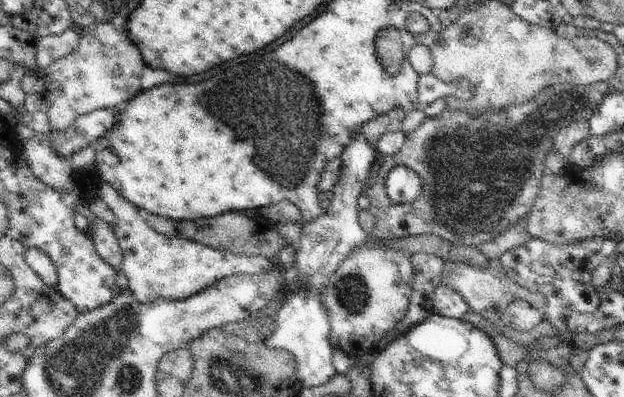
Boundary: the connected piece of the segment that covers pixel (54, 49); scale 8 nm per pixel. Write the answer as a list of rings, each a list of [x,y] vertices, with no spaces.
[[[68,28],[64,33],[57,36],[46,36],[37,40],[37,54],[35,62],[40,70],[46,69],[57,59],[66,57],[73,52],[82,39],[82,32],[77,28]]]

